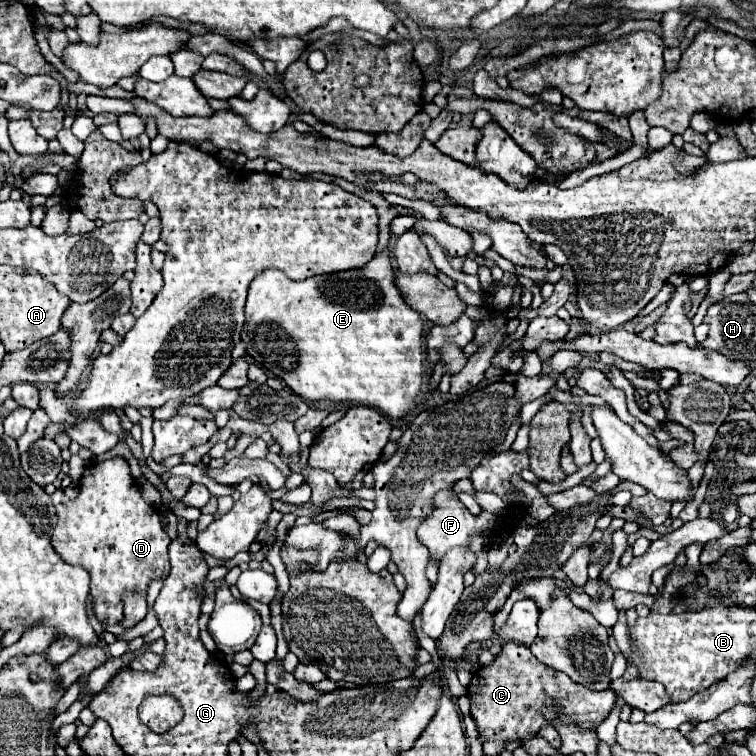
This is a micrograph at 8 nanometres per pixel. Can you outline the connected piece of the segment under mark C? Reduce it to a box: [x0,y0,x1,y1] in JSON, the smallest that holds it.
[468,642,616,742]

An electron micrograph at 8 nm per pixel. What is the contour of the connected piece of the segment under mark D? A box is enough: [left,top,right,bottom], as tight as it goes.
[52,456,170,626]

